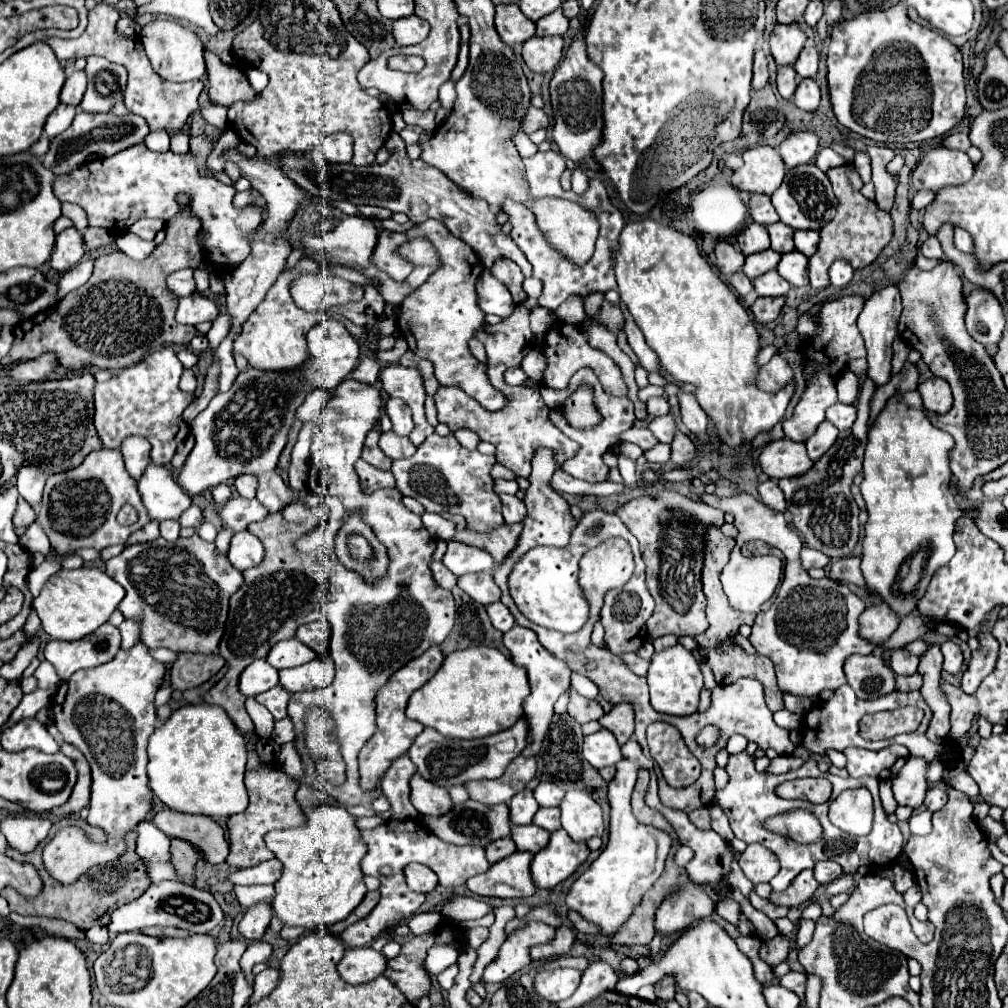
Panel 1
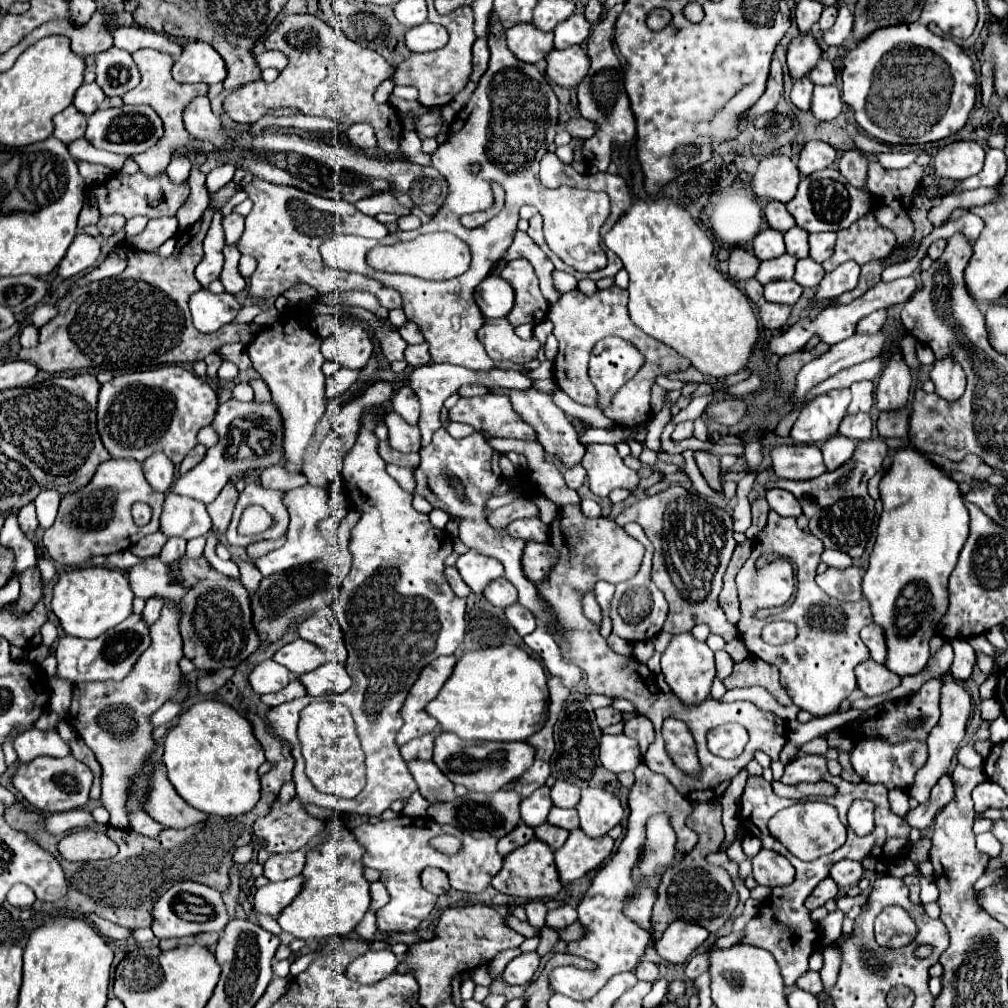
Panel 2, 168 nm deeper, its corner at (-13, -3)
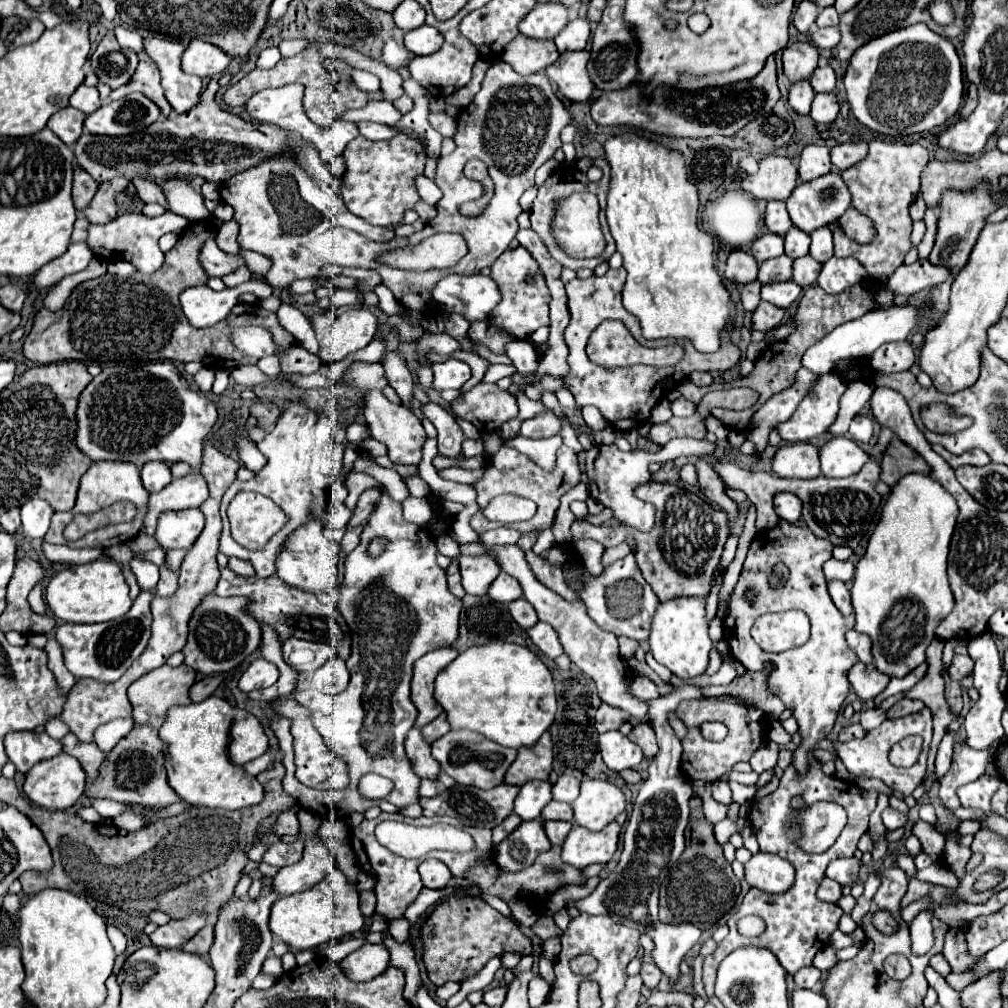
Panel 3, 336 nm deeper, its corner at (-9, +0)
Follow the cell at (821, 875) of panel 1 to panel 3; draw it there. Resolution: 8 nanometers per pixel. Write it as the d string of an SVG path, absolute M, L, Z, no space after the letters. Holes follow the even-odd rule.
M855 856L837 858L827 866L827 876L837 880L841 886L847 886L847 884L853 884L857 880L859 868L861 868L861 862Z

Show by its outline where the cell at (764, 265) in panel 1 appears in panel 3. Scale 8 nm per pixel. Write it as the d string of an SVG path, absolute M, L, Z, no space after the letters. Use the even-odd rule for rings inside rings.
M785 254L779 256L779 258L771 258L771 260L765 260L761 266L759 266L759 276L757 280L761 284L767 284L767 282L785 282L791 278L791 264L793 260L787 258Z

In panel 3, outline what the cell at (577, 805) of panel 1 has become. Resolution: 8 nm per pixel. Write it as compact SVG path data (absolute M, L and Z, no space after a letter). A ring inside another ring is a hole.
M605 780L581 782L581 794L571 804L575 822L587 830L601 830L621 812L625 812L623 792Z

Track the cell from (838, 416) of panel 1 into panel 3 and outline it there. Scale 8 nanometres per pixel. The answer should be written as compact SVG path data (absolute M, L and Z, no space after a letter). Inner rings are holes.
M857 414L857 416L851 420L849 436L851 436L855 442L869 442L869 440L871 440L871 434L873 434L873 422L871 422L871 418L865 416L865 414Z

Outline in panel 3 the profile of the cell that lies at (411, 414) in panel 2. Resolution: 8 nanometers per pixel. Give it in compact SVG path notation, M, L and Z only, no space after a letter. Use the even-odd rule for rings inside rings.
M397 350L395 352L387 352L383 368L385 368L385 376L389 380L389 386L395 388L395 392L401 398L401 402L407 406L413 400L415 382L413 382L411 372L405 366L405 360L399 356Z

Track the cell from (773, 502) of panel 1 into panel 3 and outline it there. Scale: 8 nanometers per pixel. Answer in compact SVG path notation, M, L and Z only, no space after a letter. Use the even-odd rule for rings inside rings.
M779 492L773 498L773 506L779 518L787 522L797 522L801 518L801 500L791 492Z

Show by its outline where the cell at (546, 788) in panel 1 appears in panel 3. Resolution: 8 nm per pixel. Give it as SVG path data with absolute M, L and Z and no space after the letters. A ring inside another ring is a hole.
M559 776L553 784L553 800L571 804L579 796L579 780L573 776Z

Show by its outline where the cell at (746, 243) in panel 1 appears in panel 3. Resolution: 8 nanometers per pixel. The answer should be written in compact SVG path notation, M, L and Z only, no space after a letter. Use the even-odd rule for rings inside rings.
M767 232L767 234L761 234L753 244L751 244L751 254L755 256L755 260L761 264L763 260L769 260L769 258L777 258L783 254L783 238L773 234L773 232Z

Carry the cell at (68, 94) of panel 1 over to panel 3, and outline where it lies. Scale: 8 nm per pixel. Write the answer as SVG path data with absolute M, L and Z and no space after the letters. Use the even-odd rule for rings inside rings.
M81 84L81 86L73 92L73 96L69 98L69 104L71 104L73 108L81 110L83 114L91 114L91 112L95 112L95 110L101 106L99 90L97 90L95 86L89 88L89 86Z

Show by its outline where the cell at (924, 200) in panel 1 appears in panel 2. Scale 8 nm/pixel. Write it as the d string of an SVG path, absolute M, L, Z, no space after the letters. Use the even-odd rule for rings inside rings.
M987 149L987 159L984 161L983 171L961 181L952 193L961 193L965 189L977 189L977 187L995 187L1003 175L1007 173L1007 157L1001 149Z

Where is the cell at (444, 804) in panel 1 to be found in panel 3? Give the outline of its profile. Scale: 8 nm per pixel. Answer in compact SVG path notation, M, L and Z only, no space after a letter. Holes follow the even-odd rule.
M413 728L411 732L407 732L405 752L407 752L407 758L409 758L413 770L417 772L419 778L437 780L437 776L439 776L439 772L441 772L441 766L439 766L439 762L435 762L435 758L431 756L431 746L423 740L419 728Z

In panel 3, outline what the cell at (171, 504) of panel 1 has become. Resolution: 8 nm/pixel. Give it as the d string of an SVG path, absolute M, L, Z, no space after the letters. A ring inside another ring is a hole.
M201 508L191 510L167 510L159 516L155 538L163 548L189 548L197 540L205 526Z

